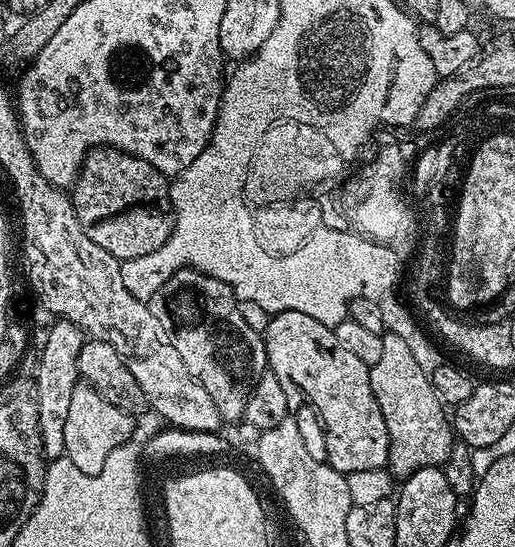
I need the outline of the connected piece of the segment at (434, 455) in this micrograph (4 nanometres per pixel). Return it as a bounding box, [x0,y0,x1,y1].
[369,332,456,480]

